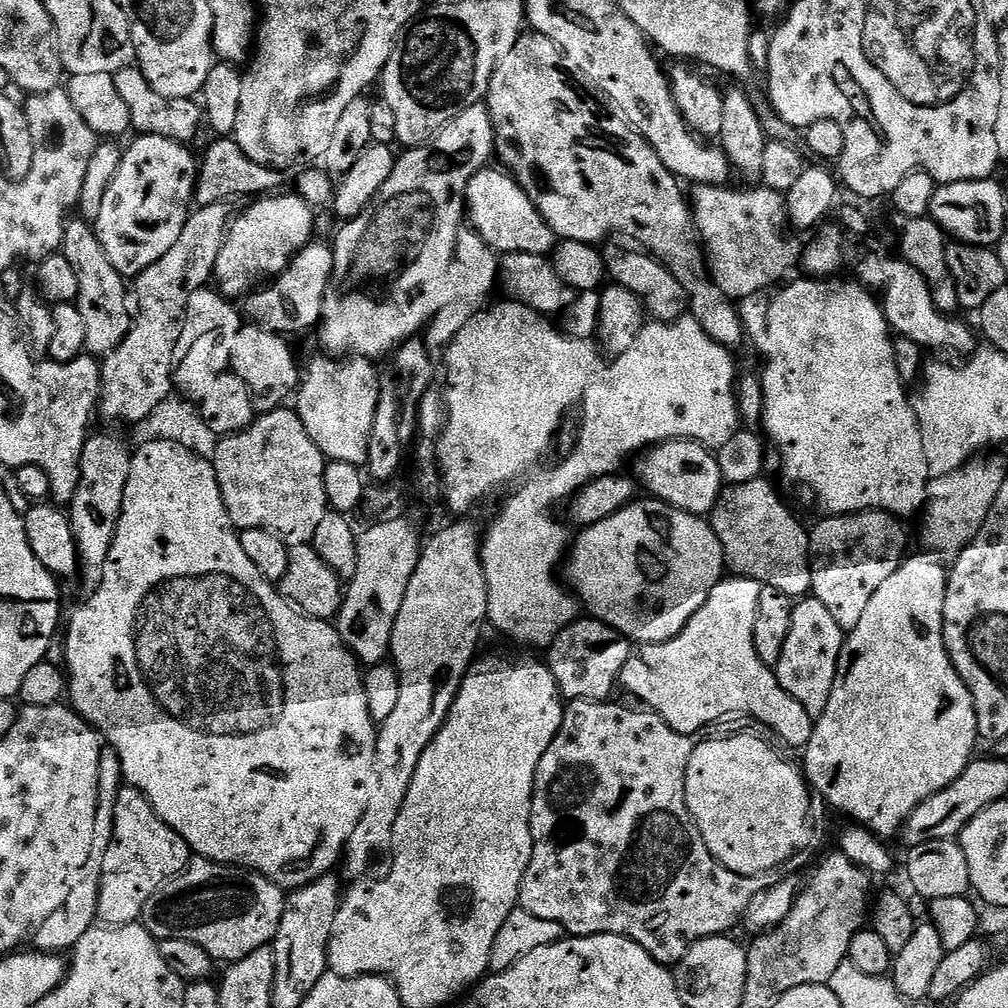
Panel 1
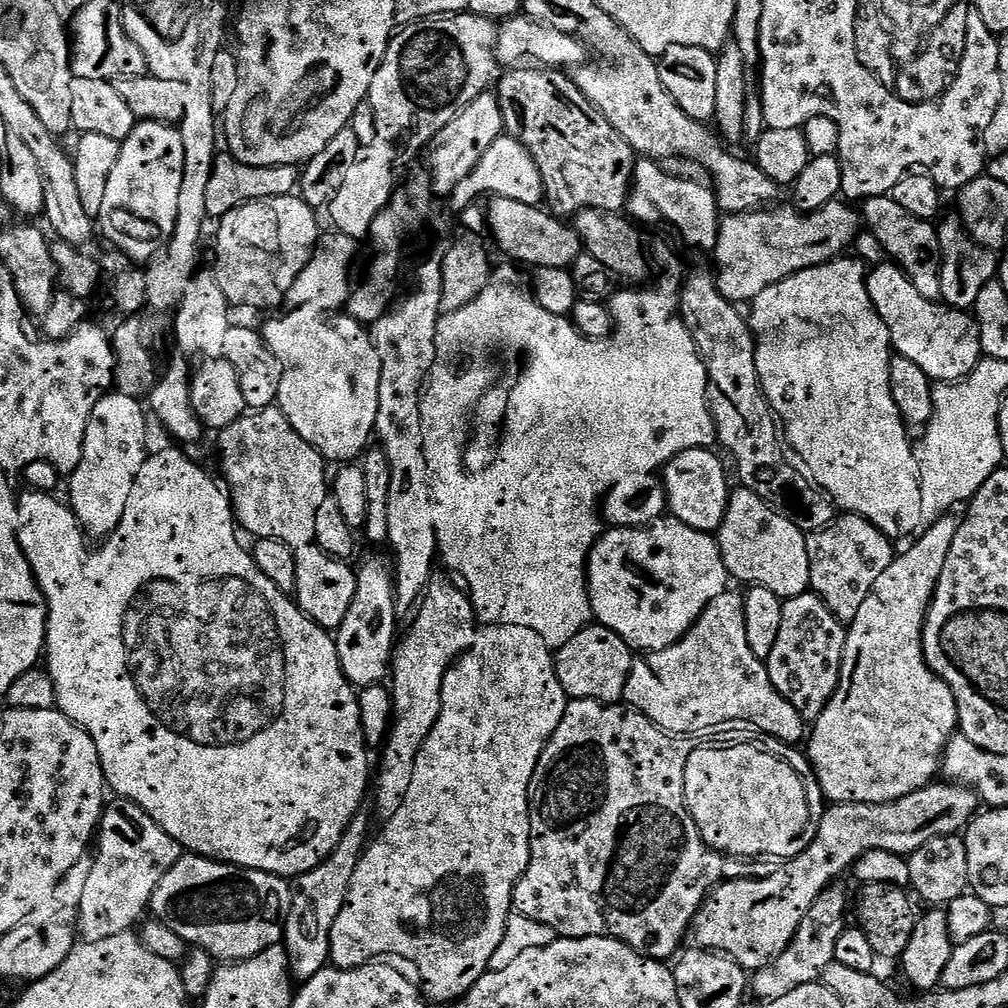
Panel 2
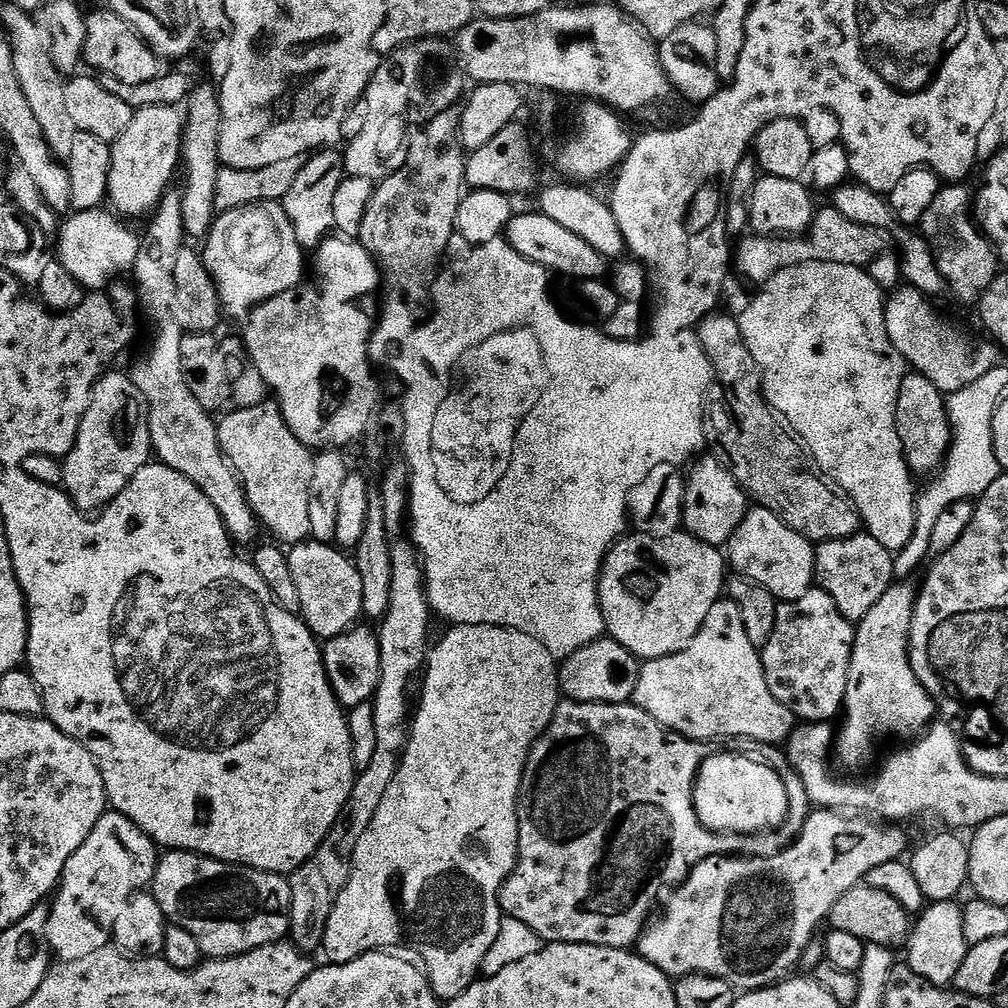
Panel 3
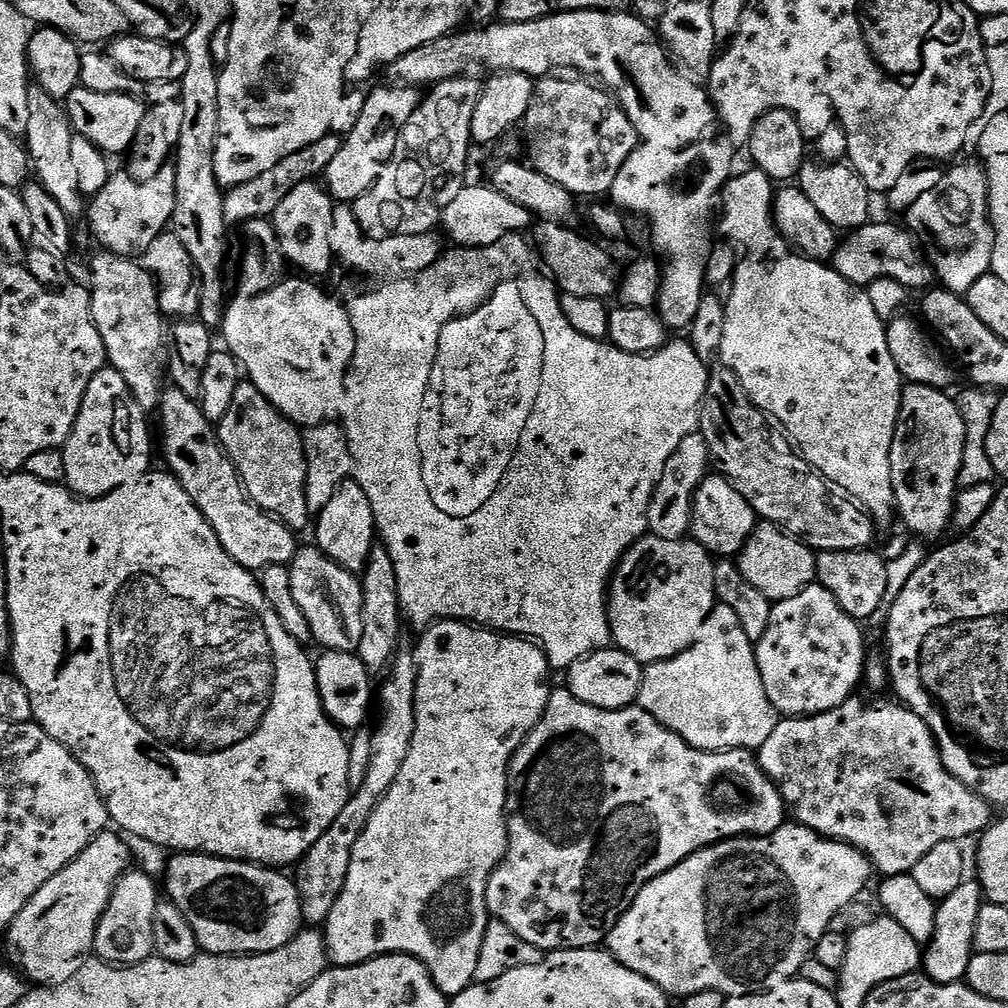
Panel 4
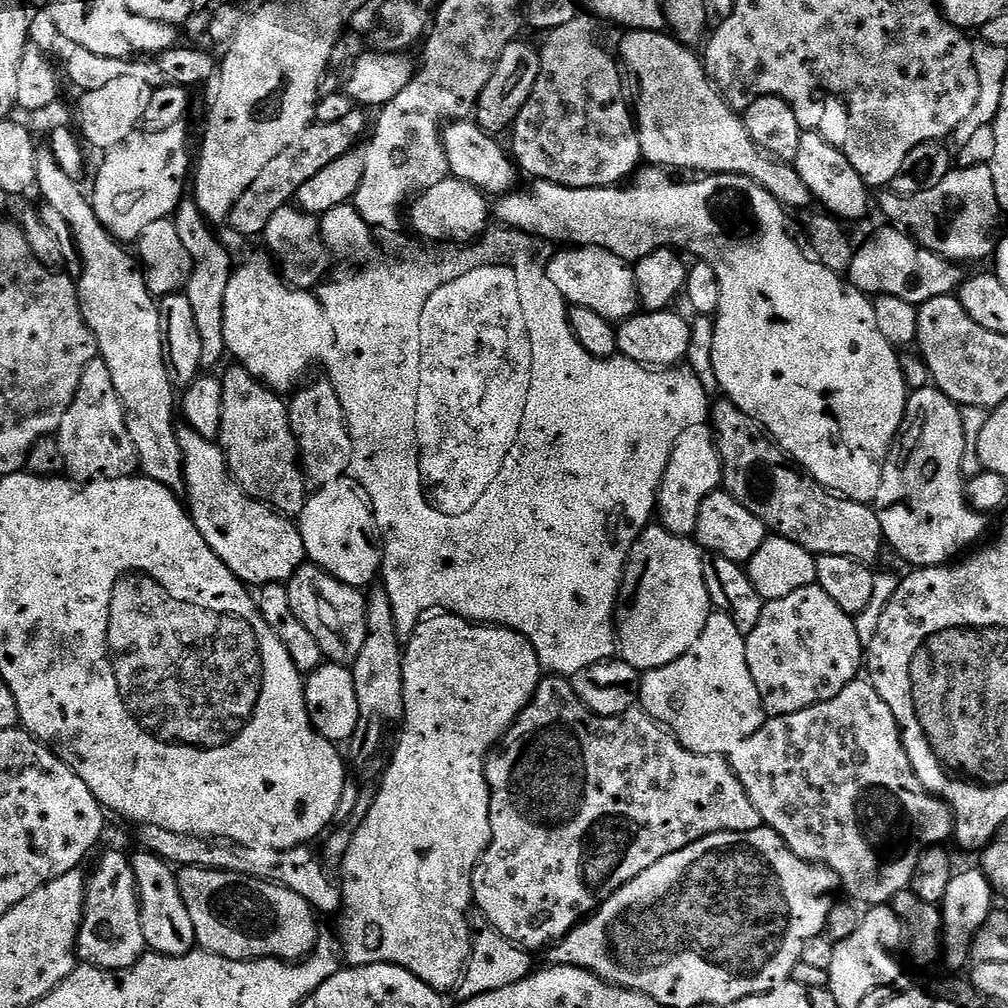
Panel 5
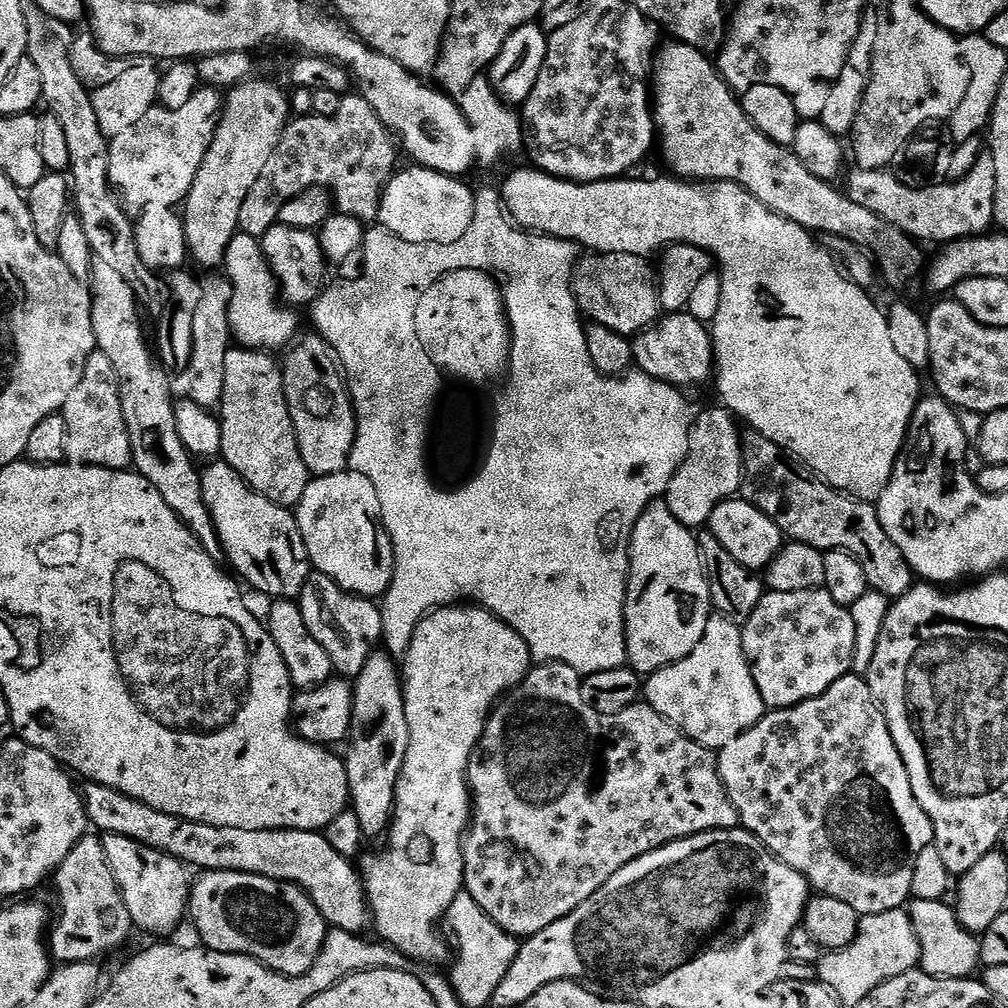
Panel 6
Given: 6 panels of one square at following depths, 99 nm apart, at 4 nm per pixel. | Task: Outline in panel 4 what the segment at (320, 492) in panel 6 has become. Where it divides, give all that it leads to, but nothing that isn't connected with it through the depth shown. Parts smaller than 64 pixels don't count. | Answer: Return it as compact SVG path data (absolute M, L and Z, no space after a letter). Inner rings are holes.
M346 482L342 486L338 486L338 490L330 498L330 502L326 502L324 509L315 517L314 528L315 524L315 547L325 552L335 564L342 566L347 572L363 573L378 533L376 519L370 506L370 498L366 498L362 486L358 486L354 482Z

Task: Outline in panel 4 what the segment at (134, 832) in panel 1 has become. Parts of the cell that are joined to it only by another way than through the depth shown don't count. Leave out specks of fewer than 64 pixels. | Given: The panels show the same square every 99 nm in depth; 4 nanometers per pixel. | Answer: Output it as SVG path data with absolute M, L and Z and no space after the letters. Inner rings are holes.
M105 830L98 833L88 843L86 850L82 850L78 854L78 858L74 858L62 871L54 874L54 878L50 878L50 882L46 882L46 886L42 886L42 890L38 890L38 894L34 894L34 898L30 898L30 902L26 902L22 914L18 914L18 918L14 918L14 922L7 930L6 939L8 939L9 946L12 947L13 954L16 955L17 962L15 961L15 963L18 965L19 971L33 985L43 986L66 982L66 978L70 978L70 974L78 974L78 970L84 965L85 960L93 955L94 934L98 930L98 922L110 902L118 878L130 866L127 842L129 843L116 830Z

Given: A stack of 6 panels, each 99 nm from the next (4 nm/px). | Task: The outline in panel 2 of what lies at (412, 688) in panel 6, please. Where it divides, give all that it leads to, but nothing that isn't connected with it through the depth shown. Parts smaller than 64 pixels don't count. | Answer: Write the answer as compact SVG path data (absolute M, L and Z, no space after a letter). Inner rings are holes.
M489 624L477 631L476 640L470 646L470 650L466 650L452 663L442 682L442 706L438 722L434 730L430 730L418 754L418 760L414 762L414 778L398 810L383 821L384 829L377 836L375 833L374 839L365 847L354 870L354 878L350 878L346 902L338 918L334 918L334 930L330 930L330 960L335 967L360 968L363 964L379 961L381 957L401 956L420 971L419 983L422 985L423 995L433 1005L444 1003L447 1005L460 999L471 990L474 982L478 982L478 978L484 976L490 966L490 957L502 943L502 934L506 934L506 922L509 916L513 915L512 895L516 884L522 878L522 874L526 874L526 866L530 862L532 853L528 817L530 778L534 778L538 758L542 758L542 750L546 750L548 739L552 737L554 730L558 730L558 722L562 722L569 703L570 698L562 690L562 682L558 682L553 649L549 648L546 642L542 642L542 638L534 634L534 630L526 630L526 626Z

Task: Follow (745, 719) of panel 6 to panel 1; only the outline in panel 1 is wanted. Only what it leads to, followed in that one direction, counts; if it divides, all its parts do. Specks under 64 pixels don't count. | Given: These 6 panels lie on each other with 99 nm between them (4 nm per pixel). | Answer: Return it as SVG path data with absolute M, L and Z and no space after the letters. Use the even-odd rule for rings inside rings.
M745 576L722 578L710 590L710 598L686 622L686 626L674 638L661 644L641 644L628 657L626 666L622 666L618 684L632 696L641 700L641 705L658 713L674 730L695 737L696 732L711 726L715 720L737 712L740 716L753 716L760 724L765 724L780 740L785 740L790 747L802 750L810 742L814 721L806 710L778 682L775 671L768 668L758 658L754 650L754 618L758 618L758 594L762 585Z

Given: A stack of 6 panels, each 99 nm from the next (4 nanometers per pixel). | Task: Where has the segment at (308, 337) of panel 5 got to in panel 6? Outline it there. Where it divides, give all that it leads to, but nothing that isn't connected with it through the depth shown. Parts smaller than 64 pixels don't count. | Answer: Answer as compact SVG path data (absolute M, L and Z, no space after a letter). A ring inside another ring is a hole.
M236 235L226 250L222 268L232 284L228 317L235 343L261 350L287 349L298 336L297 313L282 303L276 275L264 257L261 241L255 236Z

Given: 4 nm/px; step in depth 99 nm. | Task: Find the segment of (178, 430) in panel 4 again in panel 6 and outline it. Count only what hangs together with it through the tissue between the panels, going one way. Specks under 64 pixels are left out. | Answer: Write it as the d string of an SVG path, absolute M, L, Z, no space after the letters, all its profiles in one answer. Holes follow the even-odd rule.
M205 463L200 481L204 501L220 536L220 547L236 567L235 575L264 596L296 600L310 575L310 561L295 515L255 492L229 464Z

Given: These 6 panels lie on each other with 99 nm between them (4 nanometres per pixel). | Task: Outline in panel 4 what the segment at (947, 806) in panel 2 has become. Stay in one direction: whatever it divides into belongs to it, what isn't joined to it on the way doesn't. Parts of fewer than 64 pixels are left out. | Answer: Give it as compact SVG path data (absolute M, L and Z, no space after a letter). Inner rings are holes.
M786 822L781 828L771 832L769 836L741 836L738 834L732 840L719 840L709 848L703 848L690 854L688 858L678 862L664 874L658 874L658 878L654 878L646 886L642 886L638 895L632 899L631 904L621 912L616 923L609 928L606 948L611 952L613 958L622 962L622 966L642 974L642 978L650 978L650 982L654 982L672 998L676 998L676 996L687 998L706 990L720 992L725 998L751 996L793 979L799 973L796 971L807 960L810 960L818 938L822 938L822 934L829 931L832 920L845 911L843 908L851 900L859 898L860 891L867 886L871 876L874 876L874 869L863 852L853 848L850 844L841 844L839 840L829 840L827 836L819 836L817 832L810 830L804 824Z

